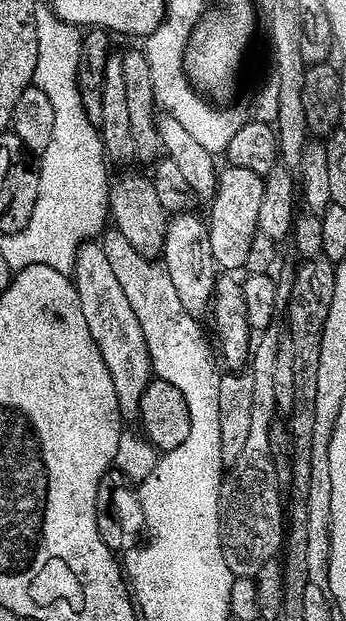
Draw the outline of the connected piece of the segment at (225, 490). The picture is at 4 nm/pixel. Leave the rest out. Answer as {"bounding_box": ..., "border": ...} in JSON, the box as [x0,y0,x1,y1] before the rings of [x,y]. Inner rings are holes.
{"bounding_box":[219,336,285,578],"border":[[[271,336],[260,337],[263,338],[260,342],[258,339],[249,358],[249,373],[253,380],[253,408],[249,419],[249,436],[245,440],[245,448],[242,449],[241,456],[237,456],[237,460],[230,463],[229,469],[223,475],[223,483],[219,486],[221,548],[235,578],[252,577],[259,571],[261,564],[272,561],[284,549],[285,498],[278,490],[269,446],[270,426],[277,420],[277,395],[273,372],[277,369],[277,352],[281,342],[280,339],[267,337]]]}

